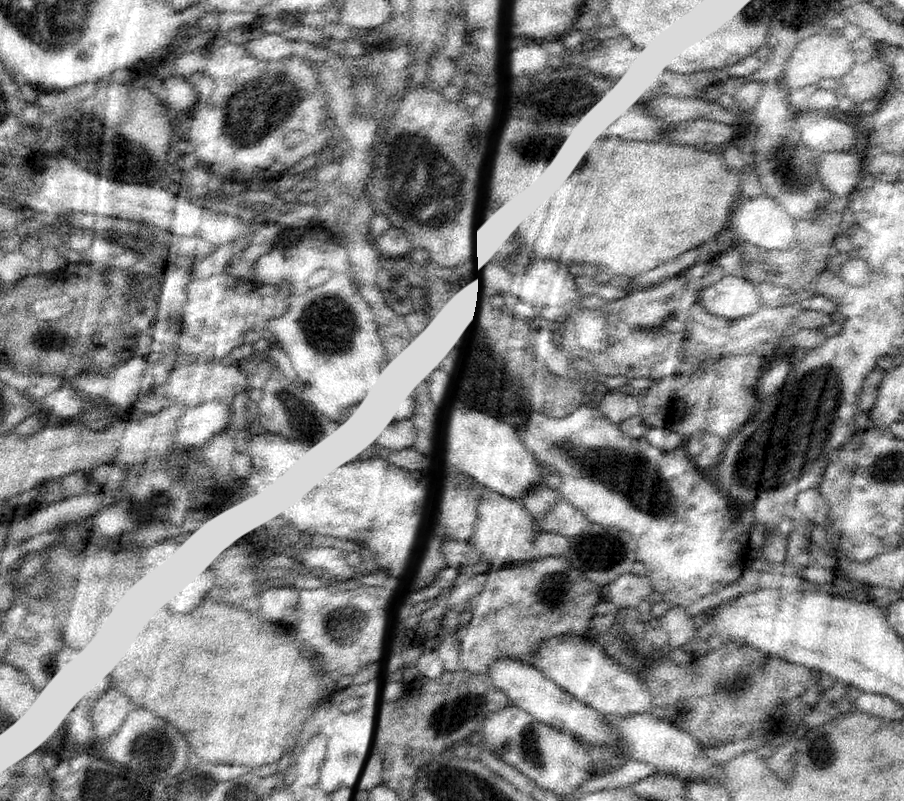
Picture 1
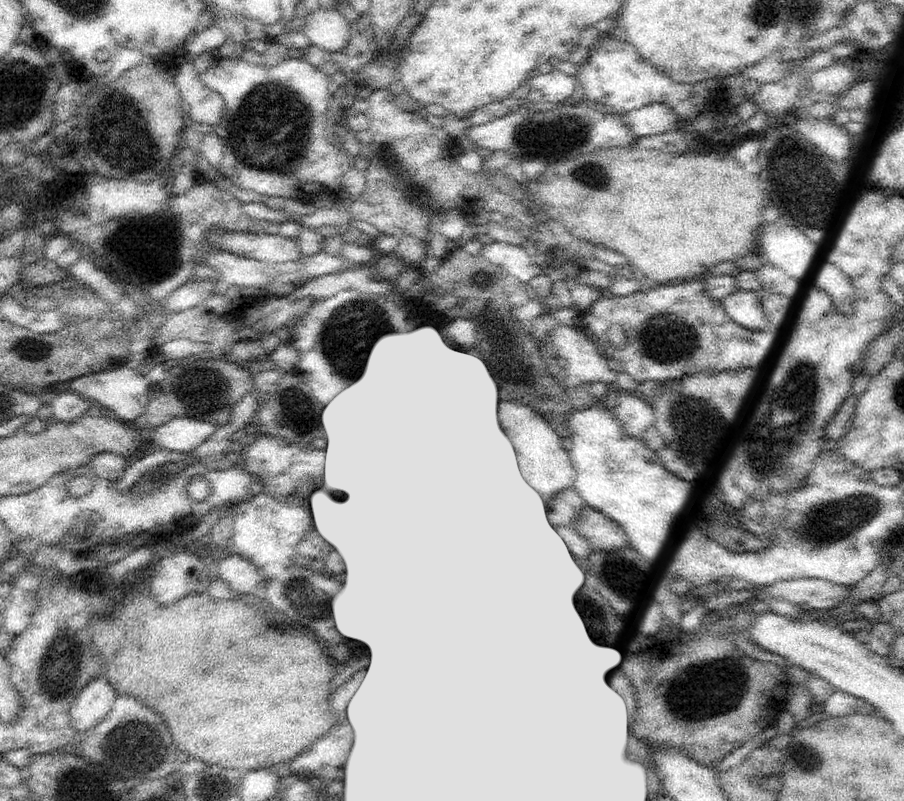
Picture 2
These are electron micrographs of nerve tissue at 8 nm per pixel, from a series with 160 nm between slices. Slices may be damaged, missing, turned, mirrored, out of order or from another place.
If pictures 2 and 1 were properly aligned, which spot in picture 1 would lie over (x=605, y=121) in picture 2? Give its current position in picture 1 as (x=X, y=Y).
(x=580, y=98)

